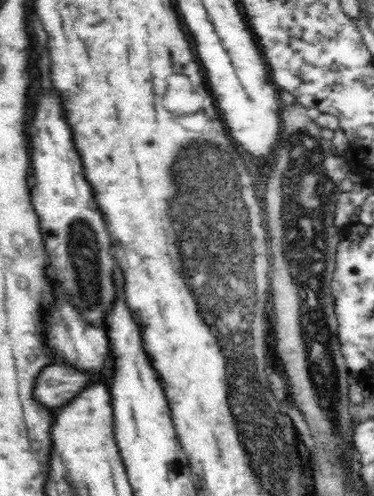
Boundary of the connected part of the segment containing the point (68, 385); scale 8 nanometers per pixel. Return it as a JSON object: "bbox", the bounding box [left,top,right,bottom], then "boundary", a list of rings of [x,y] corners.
{"bbox":[34,363,85,408],"boundary":[[[63,363],[53,364],[38,375],[34,396],[45,407],[58,408],[65,399],[73,399],[73,395],[81,391],[81,383],[85,383],[81,371],[73,371],[73,366],[65,367]]]}

